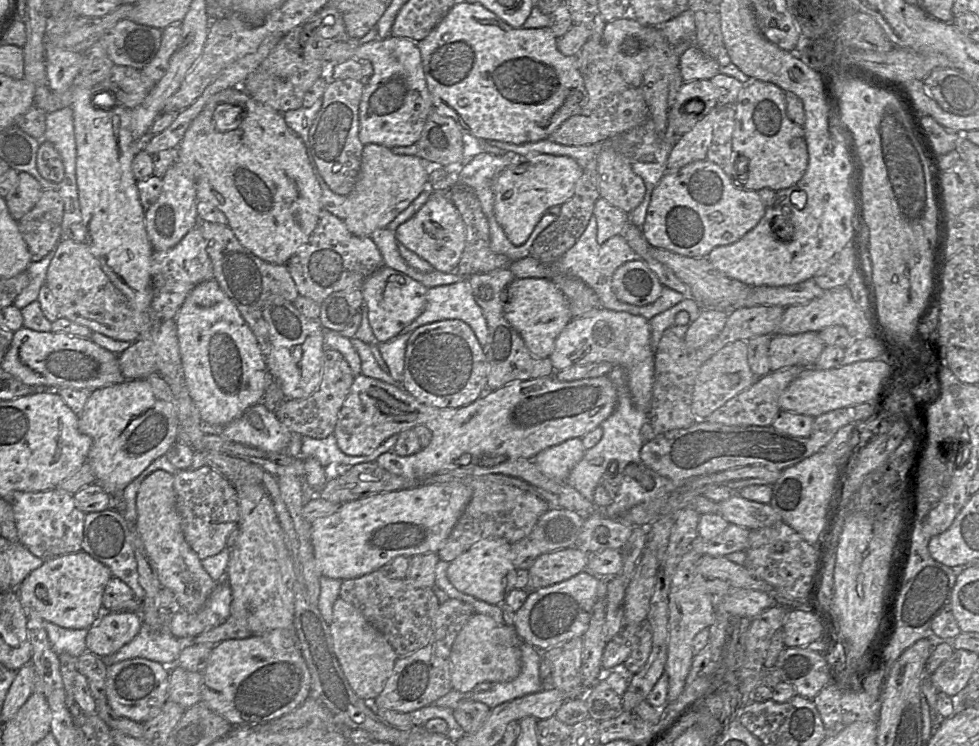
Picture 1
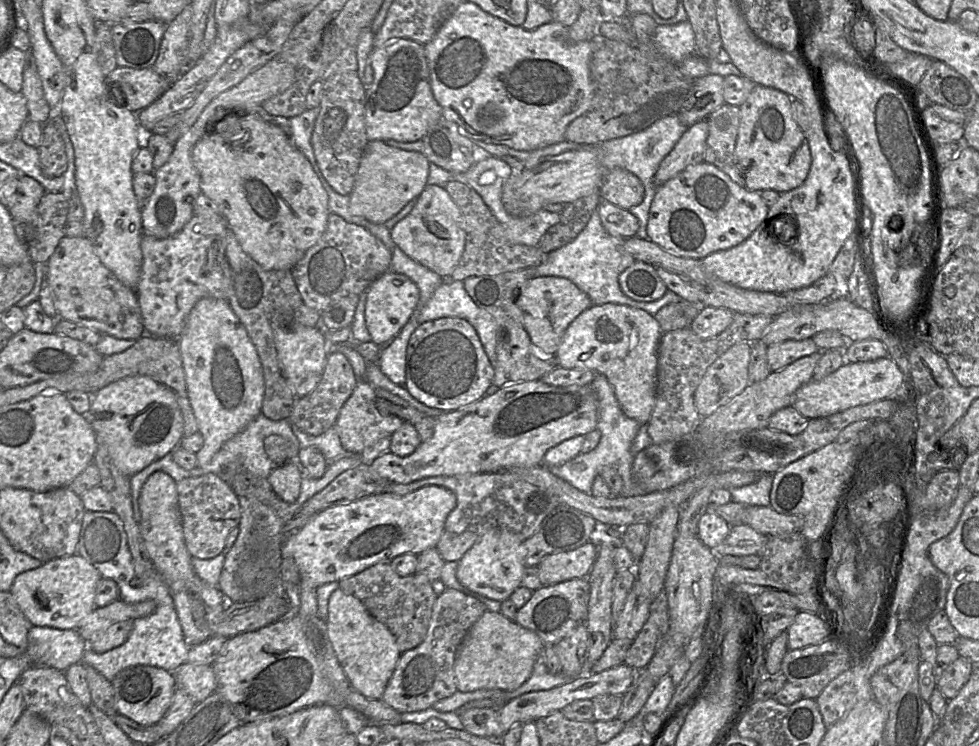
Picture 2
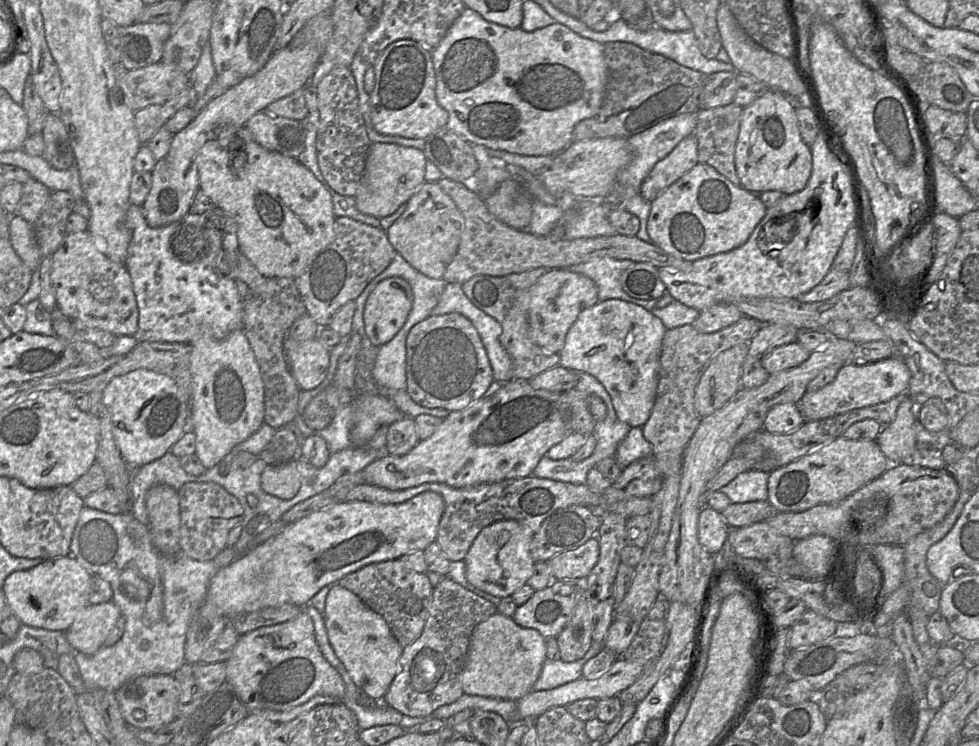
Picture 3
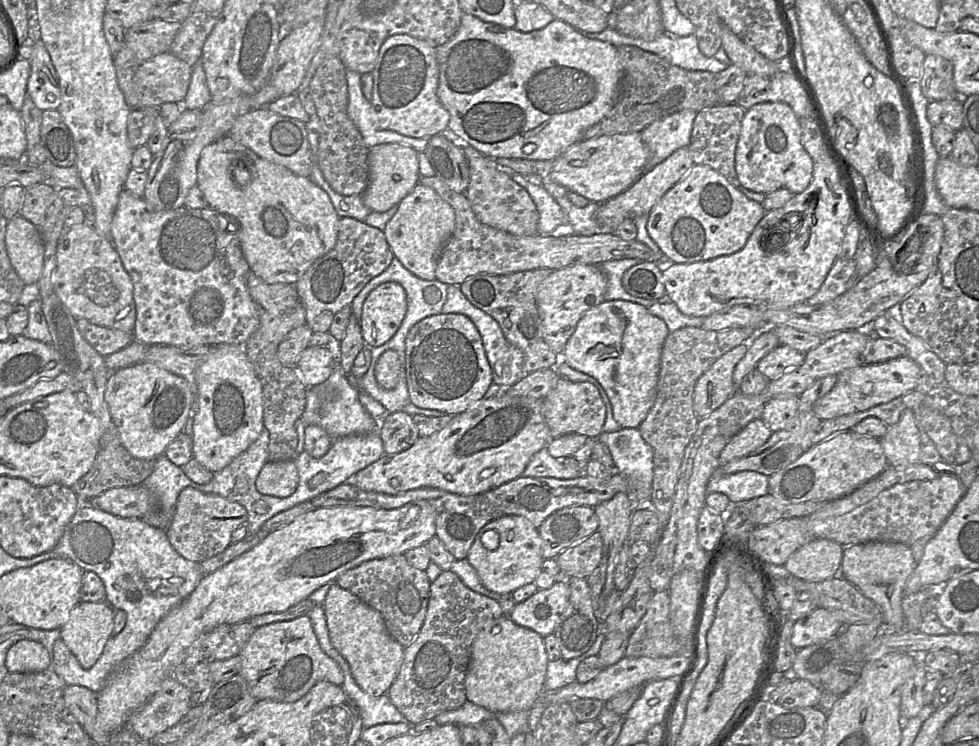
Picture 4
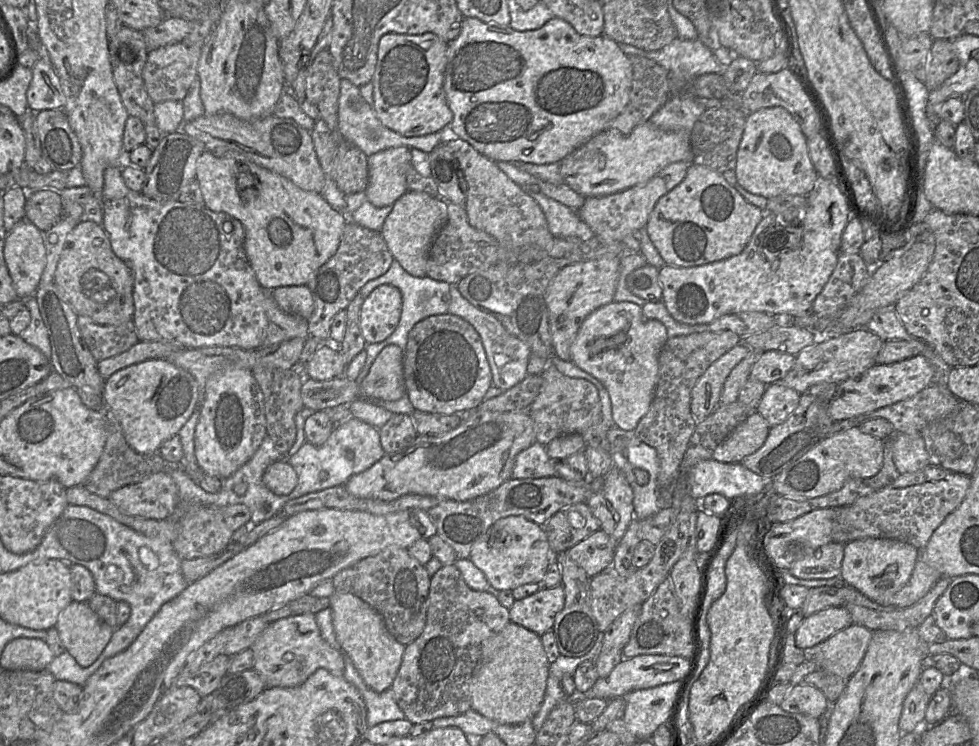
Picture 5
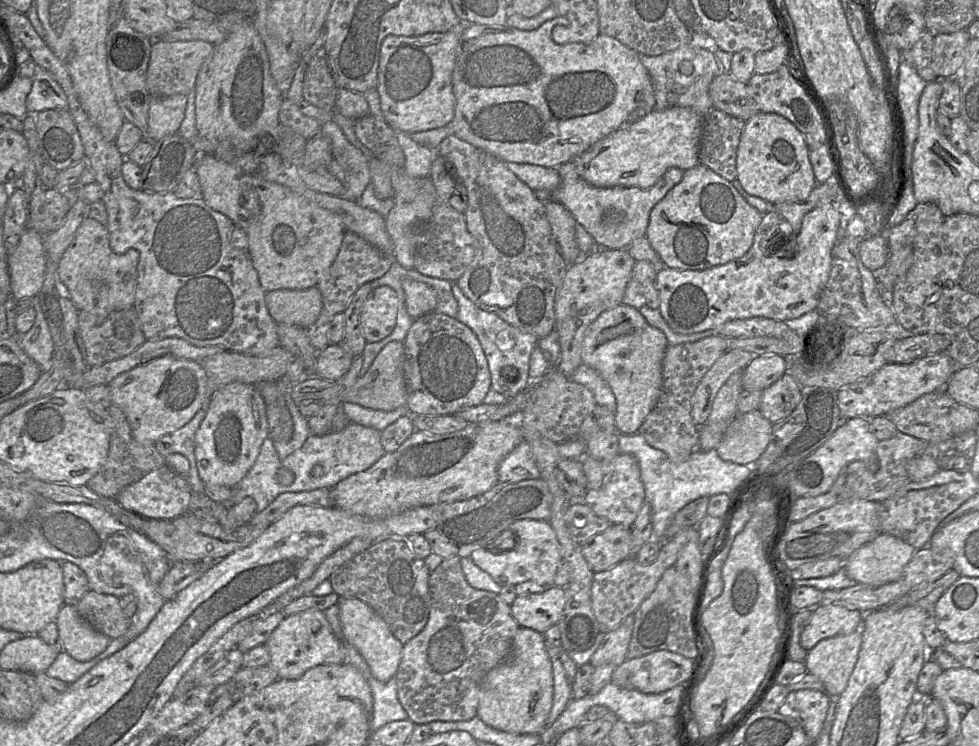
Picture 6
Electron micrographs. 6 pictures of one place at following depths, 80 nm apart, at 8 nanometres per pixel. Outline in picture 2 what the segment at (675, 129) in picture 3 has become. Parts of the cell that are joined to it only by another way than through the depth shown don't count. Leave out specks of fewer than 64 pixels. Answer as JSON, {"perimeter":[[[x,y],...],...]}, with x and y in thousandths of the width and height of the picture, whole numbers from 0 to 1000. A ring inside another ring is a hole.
{"perimeter":[[[684,154],[671,161],[654,177],[606,194],[609,198],[609,208],[617,232],[626,225],[636,225],[648,233],[657,247],[658,265],[656,271],[641,280],[653,298],[653,306],[649,315],[652,319],[662,320],[660,303],[664,276],[671,252],[668,245],[668,235],[675,216],[688,198],[702,172],[695,164],[693,154]]]}

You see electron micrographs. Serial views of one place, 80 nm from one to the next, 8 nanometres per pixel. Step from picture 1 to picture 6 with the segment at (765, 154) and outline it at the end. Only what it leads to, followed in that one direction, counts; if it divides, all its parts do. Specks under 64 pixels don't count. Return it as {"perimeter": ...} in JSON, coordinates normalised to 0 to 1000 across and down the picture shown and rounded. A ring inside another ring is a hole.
{"perimeter":[[[775,150],[761,164],[752,210],[752,241],[767,263],[788,276],[822,268],[836,248],[819,178],[805,160],[793,151]]]}

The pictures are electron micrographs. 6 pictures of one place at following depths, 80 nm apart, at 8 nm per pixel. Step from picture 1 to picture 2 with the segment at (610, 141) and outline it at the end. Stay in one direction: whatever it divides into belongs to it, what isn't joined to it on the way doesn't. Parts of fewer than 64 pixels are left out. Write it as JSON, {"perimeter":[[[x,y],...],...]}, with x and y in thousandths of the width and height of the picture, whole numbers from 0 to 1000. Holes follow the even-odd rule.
{"perimeter":[[[626,225],[616,233],[613,265],[641,282],[656,271],[658,251],[645,231],[636,225]]]}

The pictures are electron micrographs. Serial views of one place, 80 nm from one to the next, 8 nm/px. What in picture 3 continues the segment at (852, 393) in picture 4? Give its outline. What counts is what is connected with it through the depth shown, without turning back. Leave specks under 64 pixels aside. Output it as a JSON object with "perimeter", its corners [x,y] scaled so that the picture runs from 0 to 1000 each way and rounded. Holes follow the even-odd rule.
{"perimeter":[[[909,479],[886,488],[868,484],[856,497],[853,508],[836,524],[823,524],[814,540],[822,563],[840,563],[863,552],[905,539],[926,525],[930,496],[919,479]]]}

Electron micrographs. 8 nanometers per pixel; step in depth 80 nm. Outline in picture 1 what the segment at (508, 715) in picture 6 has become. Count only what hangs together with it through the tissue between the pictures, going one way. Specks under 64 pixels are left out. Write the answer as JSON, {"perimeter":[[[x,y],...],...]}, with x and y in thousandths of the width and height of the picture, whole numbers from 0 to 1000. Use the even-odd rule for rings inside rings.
{"perimeter":[[[485,822],[466,853],[460,875],[463,925],[477,929],[492,914],[520,914],[532,898],[532,855],[525,839],[509,836],[495,823]]]}

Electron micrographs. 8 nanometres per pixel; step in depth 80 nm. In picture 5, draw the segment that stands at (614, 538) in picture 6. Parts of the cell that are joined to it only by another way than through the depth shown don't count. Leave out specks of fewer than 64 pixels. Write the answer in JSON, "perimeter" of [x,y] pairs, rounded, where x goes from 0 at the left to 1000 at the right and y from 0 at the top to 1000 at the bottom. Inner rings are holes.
{"perimeter":[[[611,710],[579,741],[605,775],[625,759],[629,733],[629,727],[618,712]]]}

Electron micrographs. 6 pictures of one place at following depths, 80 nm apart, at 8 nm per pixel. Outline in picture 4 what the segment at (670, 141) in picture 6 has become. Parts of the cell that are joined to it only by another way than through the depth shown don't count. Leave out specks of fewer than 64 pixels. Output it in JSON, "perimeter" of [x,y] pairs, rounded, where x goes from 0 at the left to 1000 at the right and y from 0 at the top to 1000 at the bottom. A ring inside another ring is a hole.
{"perimeter":[[[653,177],[592,186],[565,214],[562,239],[603,271],[616,272],[637,257],[657,235],[662,210]]]}

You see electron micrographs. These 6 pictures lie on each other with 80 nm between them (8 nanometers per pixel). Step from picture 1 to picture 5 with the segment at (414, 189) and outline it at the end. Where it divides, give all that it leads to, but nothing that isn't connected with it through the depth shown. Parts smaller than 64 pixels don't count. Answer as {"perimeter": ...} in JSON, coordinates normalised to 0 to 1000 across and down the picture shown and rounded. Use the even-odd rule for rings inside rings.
{"perimeter":[[[417,197],[396,198],[376,210],[375,268],[389,279],[402,273],[416,253],[415,228],[420,220]]]}

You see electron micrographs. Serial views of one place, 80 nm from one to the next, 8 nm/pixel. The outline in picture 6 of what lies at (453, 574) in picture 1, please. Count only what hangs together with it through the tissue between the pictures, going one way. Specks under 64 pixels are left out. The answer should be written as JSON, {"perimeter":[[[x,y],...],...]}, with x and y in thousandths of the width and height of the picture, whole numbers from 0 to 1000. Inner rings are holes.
{"perimeter":[[[533,696],[522,701],[519,708],[526,716],[525,735],[506,741],[489,733],[481,740],[479,748],[511,786],[527,786],[537,779],[543,779],[555,788],[565,786],[568,767],[575,748],[572,731],[562,702],[558,697]]]}

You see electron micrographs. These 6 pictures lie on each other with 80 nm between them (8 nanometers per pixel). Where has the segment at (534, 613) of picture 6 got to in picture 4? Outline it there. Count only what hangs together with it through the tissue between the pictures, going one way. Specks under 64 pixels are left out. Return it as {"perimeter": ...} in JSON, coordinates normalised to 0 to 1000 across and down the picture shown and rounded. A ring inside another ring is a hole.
{"perimeter":[[[573,773],[564,787],[550,790],[542,800],[528,808],[520,827],[526,836],[542,843],[556,855],[567,847],[582,796],[580,776]]]}

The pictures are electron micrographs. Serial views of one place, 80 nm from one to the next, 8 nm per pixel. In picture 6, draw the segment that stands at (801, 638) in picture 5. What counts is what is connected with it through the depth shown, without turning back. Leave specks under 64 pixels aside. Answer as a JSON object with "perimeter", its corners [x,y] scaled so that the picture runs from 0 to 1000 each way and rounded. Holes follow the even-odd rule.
{"perimeter":[[[835,811],[818,850],[817,863],[827,871],[841,857],[869,850],[880,839],[882,824],[858,811]]]}

